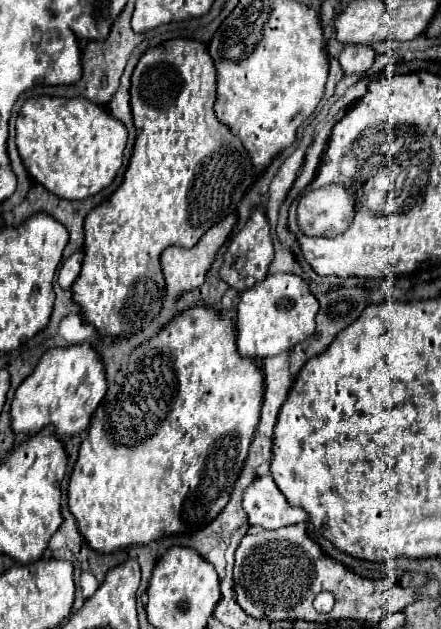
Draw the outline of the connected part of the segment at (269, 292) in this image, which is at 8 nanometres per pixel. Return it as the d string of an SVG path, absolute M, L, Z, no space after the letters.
M268 274L252 288L240 294L238 302L238 352L246 358L270 358L280 352L292 350L294 344L312 336L314 318L320 310L318 300L312 296L308 282L296 274Z

